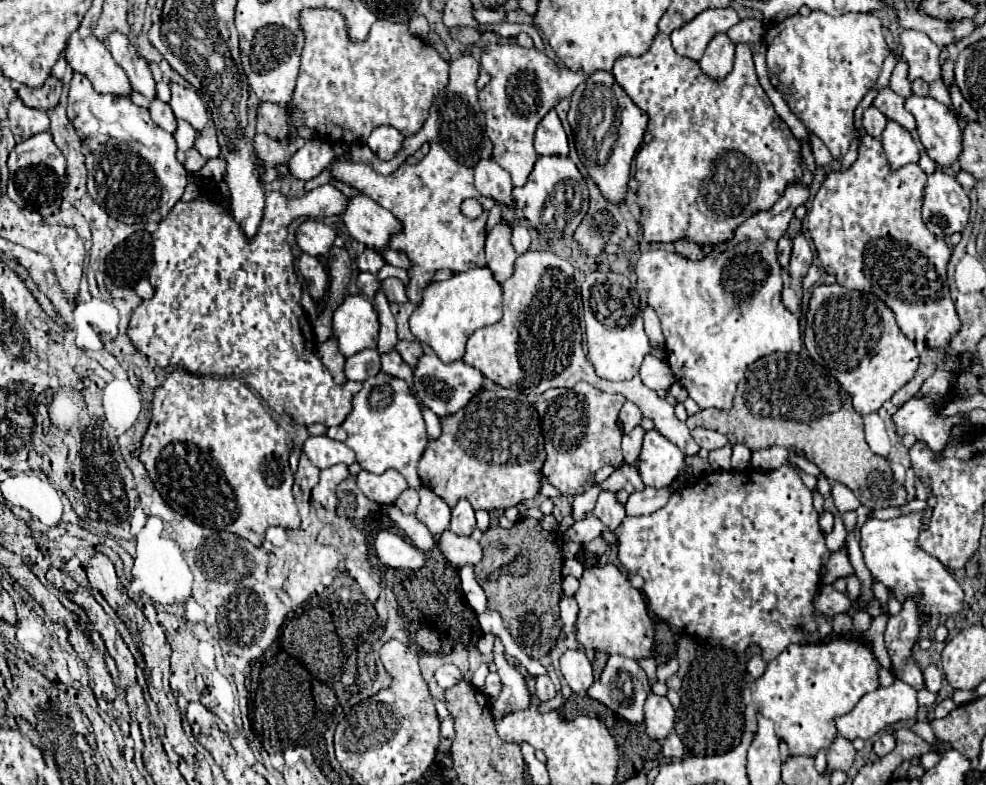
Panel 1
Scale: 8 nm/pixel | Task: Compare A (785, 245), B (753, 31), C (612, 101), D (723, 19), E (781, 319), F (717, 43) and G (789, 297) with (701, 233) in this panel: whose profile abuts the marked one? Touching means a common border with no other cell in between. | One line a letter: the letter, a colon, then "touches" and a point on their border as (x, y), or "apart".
A: apart
B: touches (743, 43)
C: touches (631, 99)
D: touches (680, 53)
E: touches (753, 215)
F: touches (721, 78)
G: apart

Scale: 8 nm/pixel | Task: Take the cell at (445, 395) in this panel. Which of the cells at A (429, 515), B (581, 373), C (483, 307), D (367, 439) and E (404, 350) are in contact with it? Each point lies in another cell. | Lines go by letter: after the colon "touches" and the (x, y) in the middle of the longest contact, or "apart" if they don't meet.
A: apart
B: touches (476, 368)
C: touches (444, 361)
D: touches (416, 396)
E: touches (419, 360)

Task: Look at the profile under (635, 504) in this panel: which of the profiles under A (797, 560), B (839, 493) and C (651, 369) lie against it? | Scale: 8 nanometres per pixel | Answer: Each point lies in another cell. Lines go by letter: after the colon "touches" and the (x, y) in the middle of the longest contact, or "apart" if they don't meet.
A: touches (654, 511)
B: apart
C: apart

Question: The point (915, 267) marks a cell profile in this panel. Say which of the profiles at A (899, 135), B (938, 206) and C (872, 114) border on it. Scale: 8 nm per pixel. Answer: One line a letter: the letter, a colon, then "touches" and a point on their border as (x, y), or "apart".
A: touches (889, 162)
B: touches (921, 214)
C: touches (872, 136)

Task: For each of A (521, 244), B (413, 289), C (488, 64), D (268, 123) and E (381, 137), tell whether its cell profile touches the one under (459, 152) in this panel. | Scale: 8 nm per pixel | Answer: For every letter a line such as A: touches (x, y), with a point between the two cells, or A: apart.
A: apart
B: touches (372, 167)
C: touches (484, 123)
D: touches (431, 102)
E: touches (380, 157)

